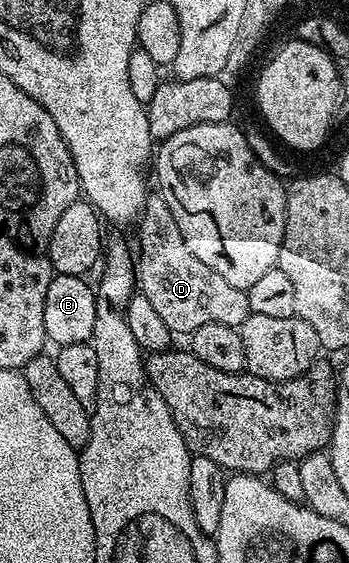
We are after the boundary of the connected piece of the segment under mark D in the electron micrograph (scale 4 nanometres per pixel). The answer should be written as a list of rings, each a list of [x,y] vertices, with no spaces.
[[[149,194],[148,200],[144,203],[144,210],[140,213],[139,227],[140,251],[138,247],[138,258],[134,263],[138,291],[139,294],[146,297],[146,301],[150,301],[150,305],[154,305],[158,317],[162,317],[162,321],[166,321],[168,328],[174,333],[180,333],[180,331],[190,333],[202,325],[217,323],[239,329],[242,321],[246,321],[246,317],[250,314],[248,292],[230,285],[230,281],[225,281],[219,273],[214,273],[214,269],[210,269],[210,265],[198,261],[198,257],[194,257],[194,253],[190,253],[190,249],[186,246],[186,241],[178,229],[178,221],[174,221],[174,213],[170,213],[170,205],[166,205],[166,201],[161,199],[159,194]]]

